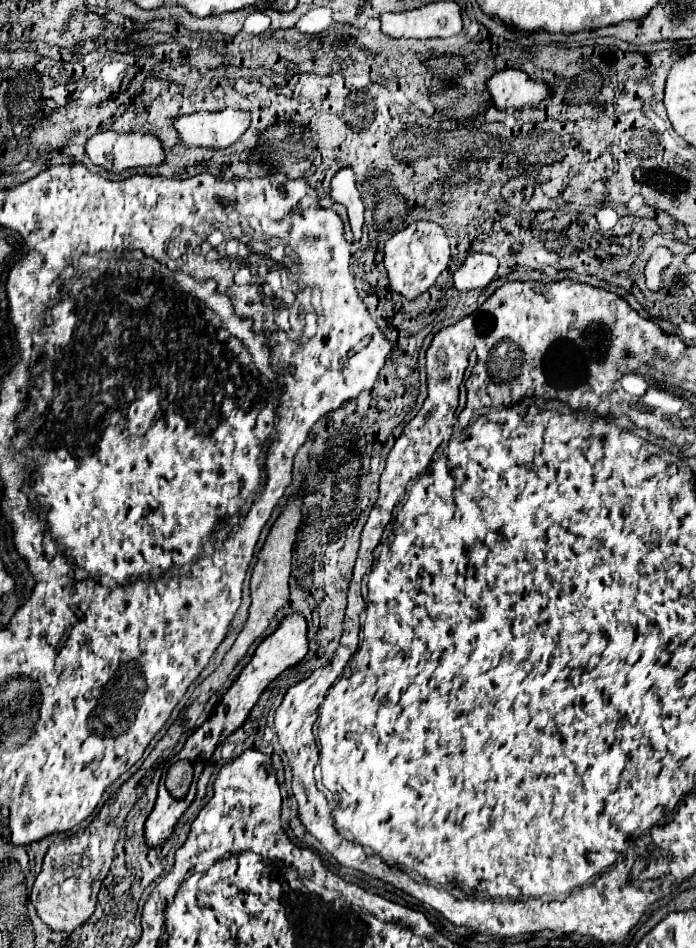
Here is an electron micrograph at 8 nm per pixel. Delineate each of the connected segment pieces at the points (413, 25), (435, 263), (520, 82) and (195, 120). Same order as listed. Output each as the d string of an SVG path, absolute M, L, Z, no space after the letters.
M432 2L410 12L386 12L380 16L380 22L382 32L392 38L450 38L462 32L462 10L456 2Z
M412 222L398 234L404 236L404 240L400 240L398 236L392 236L384 244L384 265L390 288L412 300L422 292L426 292L442 274L442 270L448 266L450 244L444 230L434 222Z
M500 70L486 80L486 90L496 110L504 112L508 108L536 108L540 102L552 96L552 88L546 82L528 78L522 70Z
M220 110L220 112L196 112L190 116L172 118L172 126L180 136L180 142L188 148L228 148L248 128L250 112L246 110Z

